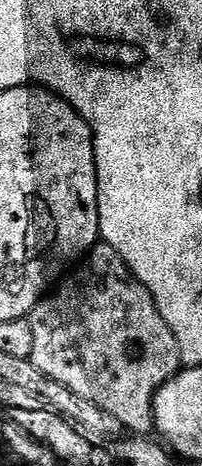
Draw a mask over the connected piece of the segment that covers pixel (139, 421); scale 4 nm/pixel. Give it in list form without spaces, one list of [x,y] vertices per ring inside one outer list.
[[[97,242],[83,263],[32,309],[30,319],[34,330],[31,359],[46,378],[62,382],[62,386],[94,402],[94,406],[102,406],[106,414],[118,418],[125,430],[137,437],[147,437],[155,429],[156,391],[182,368],[178,338],[166,326],[166,318],[162,318],[150,290],[138,282],[114,246]]]

